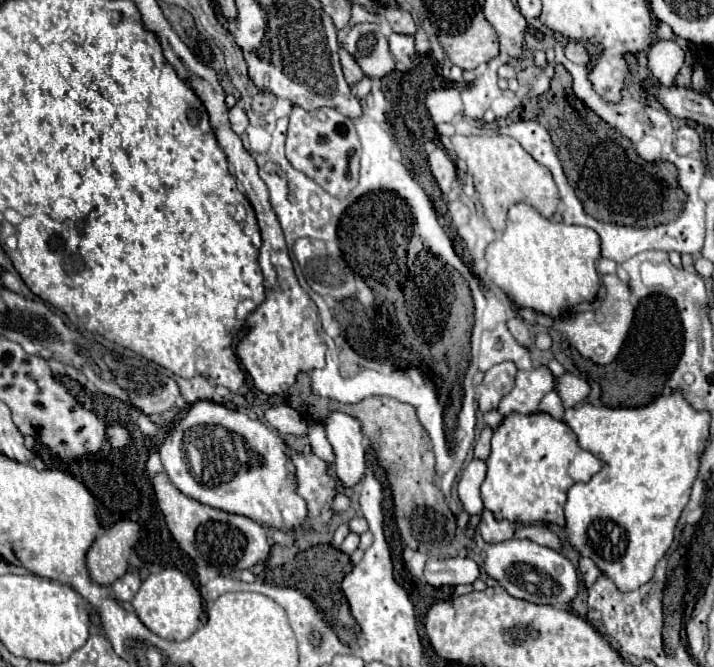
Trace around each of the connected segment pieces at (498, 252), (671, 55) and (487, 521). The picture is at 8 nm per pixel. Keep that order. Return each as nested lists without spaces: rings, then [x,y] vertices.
[[[514,203],[508,211],[504,233],[486,247],[486,273],[518,309],[526,307],[560,319],[576,305],[596,299],[600,287],[596,273],[598,259],[600,237],[594,229],[554,223],[542,217],[532,205]]]
[[[670,39],[670,41],[656,41],[650,45],[648,53],[648,67],[652,75],[662,85],[673,86],[675,79],[674,66],[682,66],[685,62],[685,53]]]
[[[482,509],[482,513],[480,513],[480,535],[488,543],[500,543],[500,541],[514,537],[514,527],[506,519],[496,521],[488,509]]]

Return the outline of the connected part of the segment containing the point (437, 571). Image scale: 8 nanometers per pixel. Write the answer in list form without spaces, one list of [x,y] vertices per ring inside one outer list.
[[[446,557],[446,559],[428,559],[424,567],[426,583],[440,589],[444,585],[462,585],[474,583],[480,577],[480,567],[470,557]]]

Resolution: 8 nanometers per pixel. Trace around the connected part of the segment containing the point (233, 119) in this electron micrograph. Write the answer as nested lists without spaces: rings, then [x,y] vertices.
[[[238,105],[232,107],[230,109],[230,123],[232,123],[232,131],[242,135],[246,131],[246,127],[248,127],[248,117],[246,117],[244,109],[240,109]]]

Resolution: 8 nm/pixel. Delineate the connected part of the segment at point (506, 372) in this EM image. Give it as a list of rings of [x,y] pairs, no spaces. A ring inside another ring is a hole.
[[[506,361],[506,363],[494,365],[484,375],[484,381],[478,387],[478,409],[480,409],[480,413],[498,409],[500,399],[512,391],[516,373],[518,373],[516,365]]]

